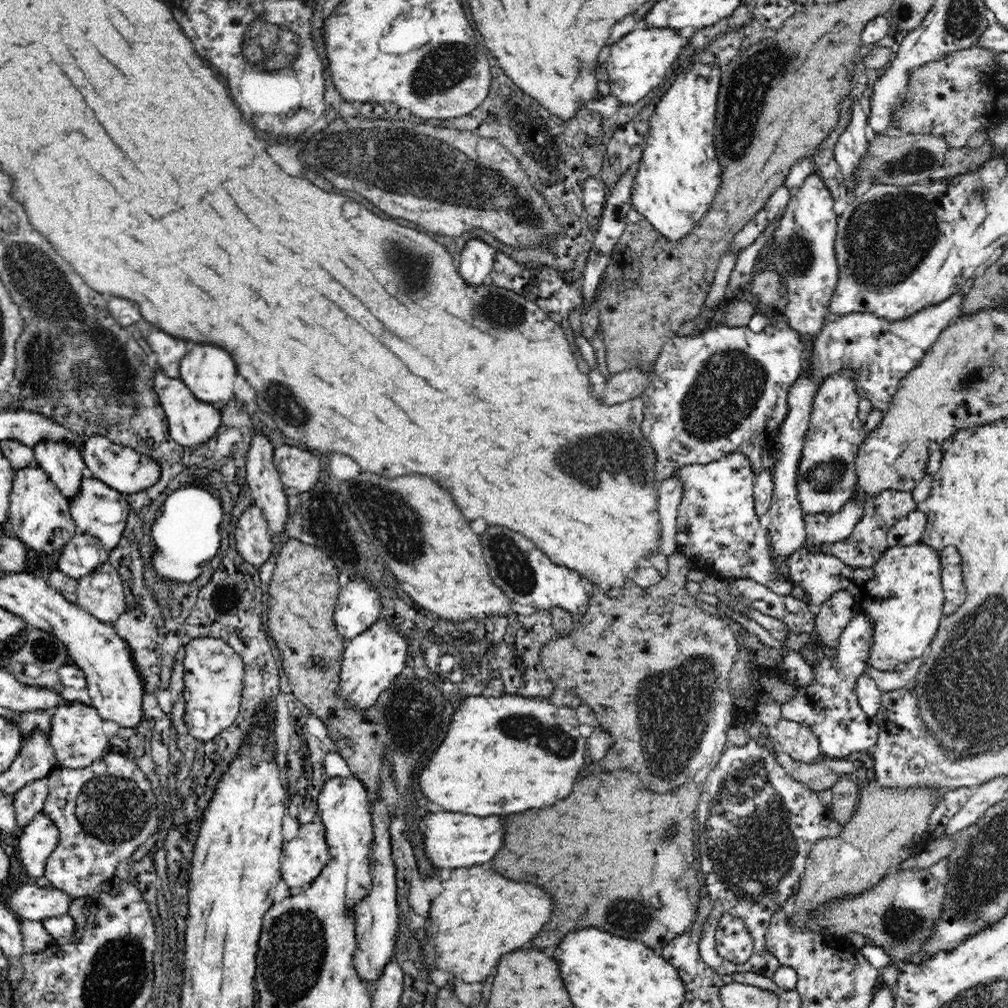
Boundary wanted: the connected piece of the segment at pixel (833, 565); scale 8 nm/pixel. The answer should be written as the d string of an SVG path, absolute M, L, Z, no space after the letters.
M850 498L837 513L805 514L805 545L789 556L788 579L795 586L802 586L809 596L809 606L814 611L838 590L850 594L858 604L855 612L867 616L871 630L871 647L865 658L866 666L893 672L922 656L939 629L945 604L941 555L938 549L924 542L910 546L889 546L874 565L862 568L846 565L840 557L818 549L851 539L854 526L863 513L864 506L859 506L858 502Z

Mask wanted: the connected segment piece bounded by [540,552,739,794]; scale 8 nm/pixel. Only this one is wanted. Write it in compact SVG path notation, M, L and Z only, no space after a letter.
M674 552L667 556L668 572L658 584L642 588L638 586L632 578L626 579L623 582L621 593L618 597L610 597L604 593L596 584L588 584L586 582L587 608L583 613L575 613L574 630L570 632L570 636L562 638L562 650L560 650L560 636L554 638L548 646L542 648L540 652L540 663L544 667L544 671L550 677L550 681L554 688L560 688L565 692L572 691L578 695L582 705L592 708L598 717L599 727L604 729L611 738L611 749L599 760L599 764L604 766L606 771L629 771L638 777L638 780L647 788L657 794L665 794L666 792L674 791L686 783L690 783L695 779L699 779L698 771L713 767L718 761L722 752L728 746L726 740L726 730L736 722L735 706L733 696L729 691L729 676L730 672L738 660L739 644L734 632L726 624L726 621L716 615L704 614L701 609L694 604L694 598L691 598L683 586L692 567L688 559L684 555Z

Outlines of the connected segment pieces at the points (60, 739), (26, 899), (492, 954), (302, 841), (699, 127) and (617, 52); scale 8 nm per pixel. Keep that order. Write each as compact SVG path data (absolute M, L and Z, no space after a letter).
M76 701L58 706L55 708L50 724L48 742L54 747L56 762L63 768L87 768L95 760L101 759L105 755L104 750L110 747L106 722L102 720L98 711L90 705Z
M20 886L8 898L8 908L20 920L34 920L42 922L45 919L60 917L68 913L71 898L64 891L40 886Z
M488 864L476 865L453 869L429 911L438 924L434 946L444 952L442 958L454 976L472 984L486 980L502 954L518 950L544 928L552 914L552 898L534 884L514 882L496 874Z
M319 819L303 824L296 838L284 844L281 876L289 888L311 883L328 866L329 842Z
M694 64L661 97L652 128L647 125L642 158L631 181L633 208L670 242L682 240L706 214L718 192L720 166L713 130L720 92L720 68Z
M650 28L634 30L626 34L620 42L616 42L610 48L610 56L606 60L606 70L610 78L612 96L616 97L620 106L624 104L636 104L642 100L650 90L662 84L668 68L678 60L680 54L686 54L685 46L688 38L680 36L678 31L670 28Z

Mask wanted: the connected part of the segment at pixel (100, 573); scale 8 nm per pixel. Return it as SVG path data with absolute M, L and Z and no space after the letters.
M102 563L89 575L77 580L80 608L105 623L112 623L124 612L124 590L121 576L110 563Z

